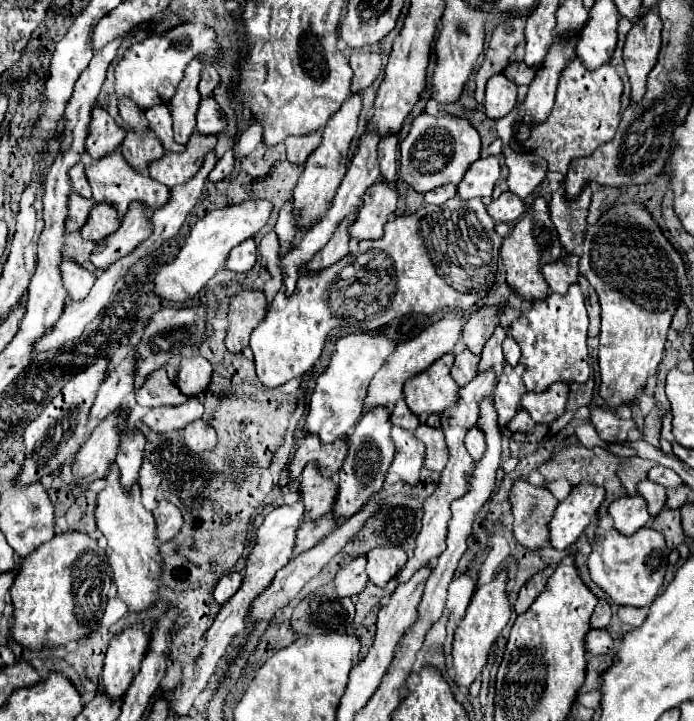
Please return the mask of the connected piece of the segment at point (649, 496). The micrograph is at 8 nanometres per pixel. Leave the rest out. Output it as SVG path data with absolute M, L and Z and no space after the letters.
M645 479L645 481L641 481L641 483L637 485L637 491L639 491L639 495L645 497L645 501L647 501L647 505L649 505L649 515L651 515L651 517L657 517L657 515L661 513L661 509L665 507L665 503L667 503L665 487L661 487L661 485L657 485L657 483Z

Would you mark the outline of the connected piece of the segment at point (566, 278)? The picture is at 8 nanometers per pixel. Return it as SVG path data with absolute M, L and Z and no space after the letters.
M563 255L557 263L545 265L543 267L543 275L545 281L549 283L549 289L553 293L565 293L573 283L577 283L577 275L579 275L579 257L577 255Z

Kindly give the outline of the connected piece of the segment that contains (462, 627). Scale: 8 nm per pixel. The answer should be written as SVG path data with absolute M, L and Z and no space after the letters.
M501 571L499 575L495 575L491 583L481 585L475 591L475 595L471 597L467 613L465 613L463 621L459 623L459 627L455 631L455 641L453 641L453 669L455 669L455 677L453 677L453 683L459 689L469 689L471 683L479 677L481 669L487 663L487 655L489 655L491 645L495 643L495 639L501 635L503 627L509 621L511 605L509 605L507 593L505 593L505 585L507 585L507 571Z

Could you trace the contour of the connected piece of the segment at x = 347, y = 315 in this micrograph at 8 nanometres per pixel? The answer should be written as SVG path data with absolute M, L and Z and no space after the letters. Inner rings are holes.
M455 197L441 207L423 205L417 213L399 215L393 221L387 221L385 235L375 241L359 241L361 251L357 251L355 257L349 253L345 259L341 259L341 263L335 263L325 271L317 271L317 275L311 271L301 271L301 279L297 281L293 295L285 295L285 289L275 295L269 307L269 315L251 333L257 377L265 387L279 387L293 377L305 375L305 371L313 369L329 331L335 327L357 327L361 331L373 331L407 313L433 315L445 307L461 311L471 309L489 293L495 283L501 241L503 239L495 233L495 223L481 199L465 201ZM421 235L429 235L429 247L435 247L435 265L429 251L425 251L425 241Z

